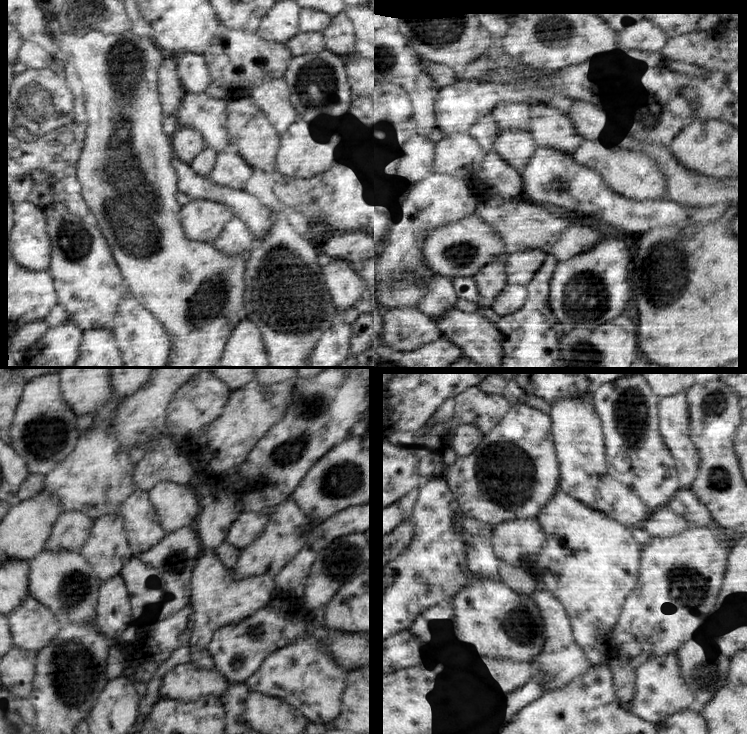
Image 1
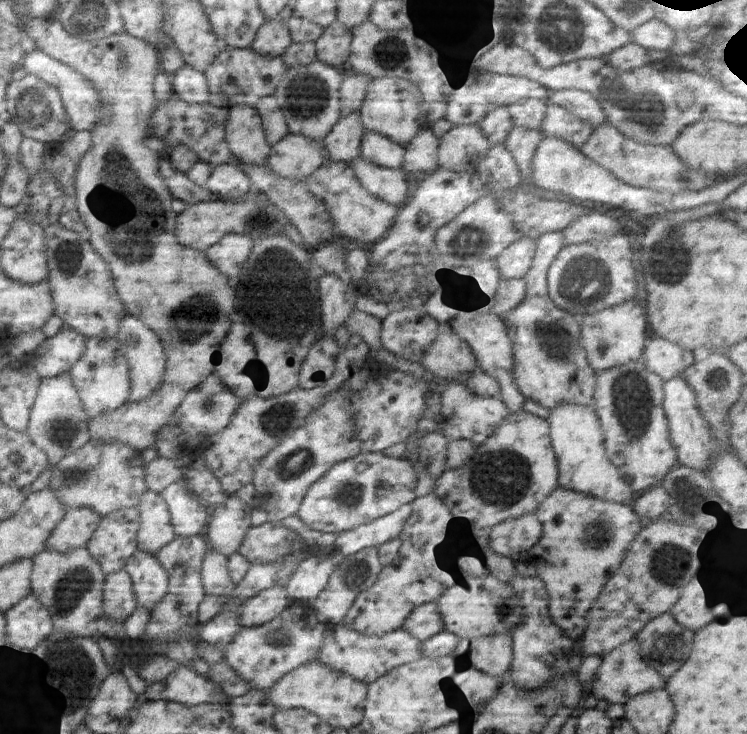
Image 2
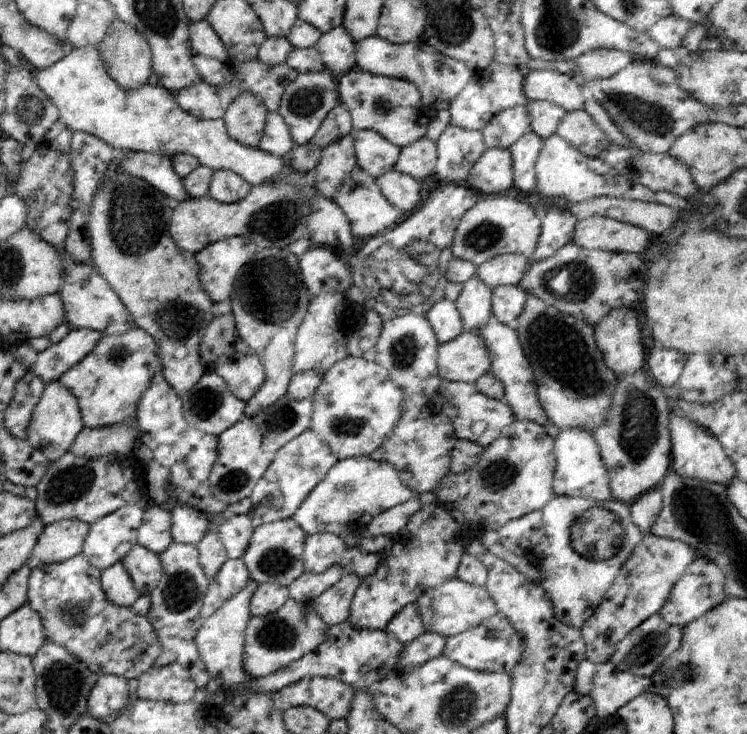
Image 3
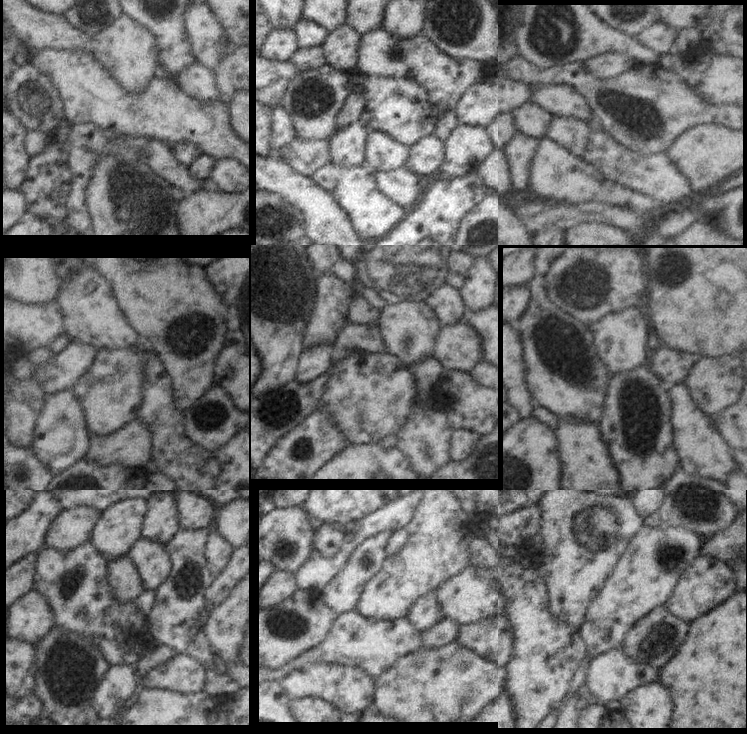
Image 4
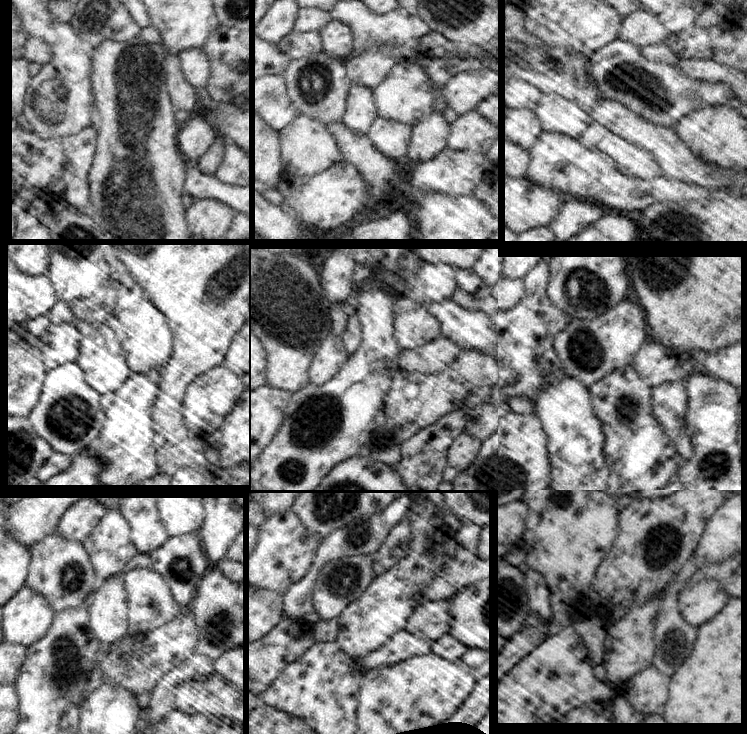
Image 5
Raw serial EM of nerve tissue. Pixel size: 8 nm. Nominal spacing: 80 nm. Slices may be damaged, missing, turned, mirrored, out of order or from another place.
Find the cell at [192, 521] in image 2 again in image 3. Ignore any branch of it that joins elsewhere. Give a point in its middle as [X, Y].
[189, 526]

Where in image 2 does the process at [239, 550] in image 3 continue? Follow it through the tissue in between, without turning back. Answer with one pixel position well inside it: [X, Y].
[227, 528]

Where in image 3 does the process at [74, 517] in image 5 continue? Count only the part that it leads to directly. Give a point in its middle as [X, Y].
[64, 540]

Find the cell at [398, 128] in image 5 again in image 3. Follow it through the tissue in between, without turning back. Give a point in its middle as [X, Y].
[376, 155]

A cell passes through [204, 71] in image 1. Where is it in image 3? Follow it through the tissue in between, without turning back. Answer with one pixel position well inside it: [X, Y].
[200, 101]

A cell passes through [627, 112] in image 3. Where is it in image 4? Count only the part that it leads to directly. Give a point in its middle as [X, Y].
[646, 109]

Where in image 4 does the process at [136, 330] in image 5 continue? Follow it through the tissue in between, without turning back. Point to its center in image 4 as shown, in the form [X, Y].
[195, 472]

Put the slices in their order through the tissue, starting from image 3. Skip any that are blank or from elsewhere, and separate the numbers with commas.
3, 4, 2, 1, 5

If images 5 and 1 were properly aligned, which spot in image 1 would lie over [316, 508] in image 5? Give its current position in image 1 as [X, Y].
[320, 486]

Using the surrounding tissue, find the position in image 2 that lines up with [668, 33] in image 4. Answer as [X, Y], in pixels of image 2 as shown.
[673, 29]

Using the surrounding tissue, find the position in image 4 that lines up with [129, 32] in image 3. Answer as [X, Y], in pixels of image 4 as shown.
[132, 22]

